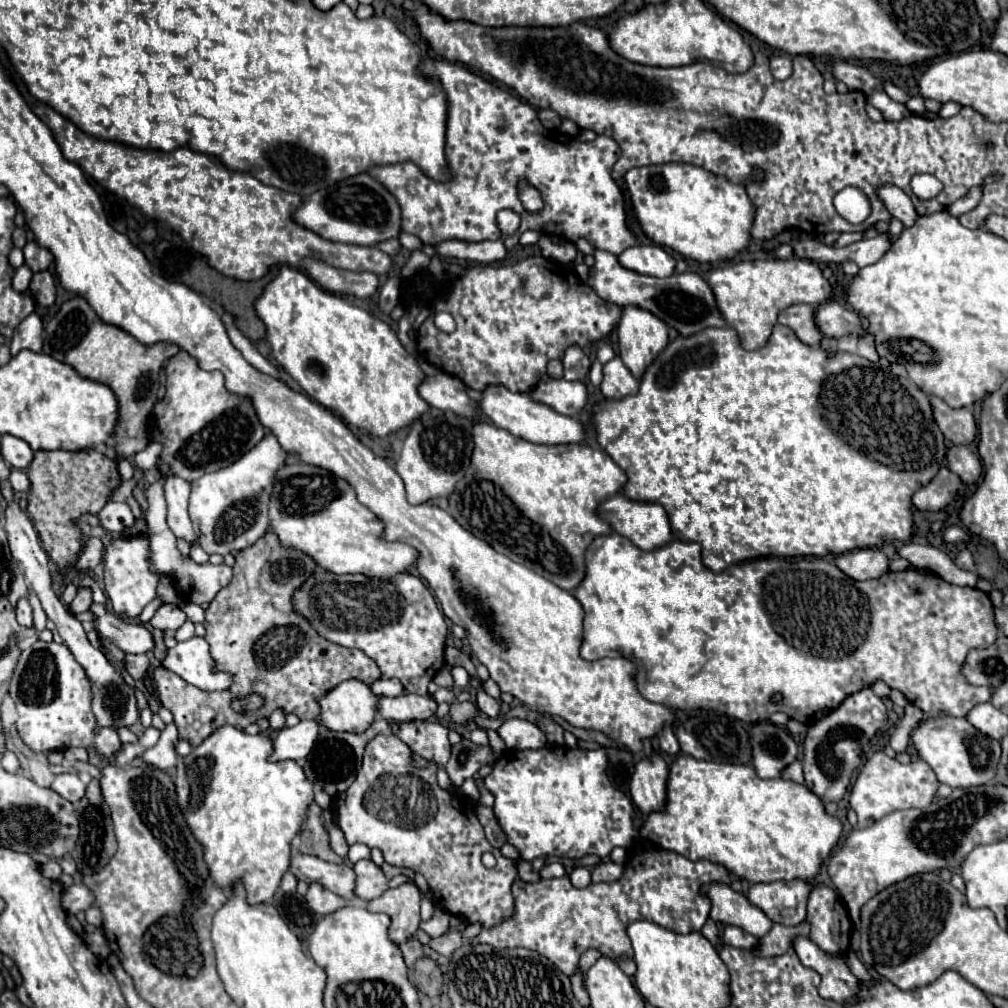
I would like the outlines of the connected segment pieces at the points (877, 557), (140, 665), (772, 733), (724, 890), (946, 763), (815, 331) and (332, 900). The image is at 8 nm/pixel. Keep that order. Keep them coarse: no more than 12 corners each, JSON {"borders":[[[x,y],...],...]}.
{"borders":[[[876,547],[836,557],[836,565],[856,581],[878,579],[888,557]],[[126,655],[126,669],[142,681],[150,665],[146,655]],[[752,725],[758,777],[780,777],[798,757],[784,727]],[[726,883],[702,885],[710,919],[758,939],[772,921]],[[942,713],[912,731],[952,789],[992,783],[1000,741]],[[792,305],[778,323],[794,329],[802,343],[818,347],[824,335],[814,305]],[[312,883],[306,901],[314,913],[328,915],[346,905],[342,897]]]}

